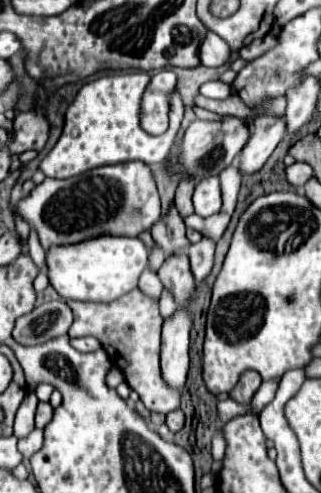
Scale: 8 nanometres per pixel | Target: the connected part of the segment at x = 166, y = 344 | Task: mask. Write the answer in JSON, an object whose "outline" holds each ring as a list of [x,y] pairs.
{"outline":[[[178,310],[162,326],[162,380],[168,388],[184,390],[188,376],[188,342],[190,342],[190,312]]]}

